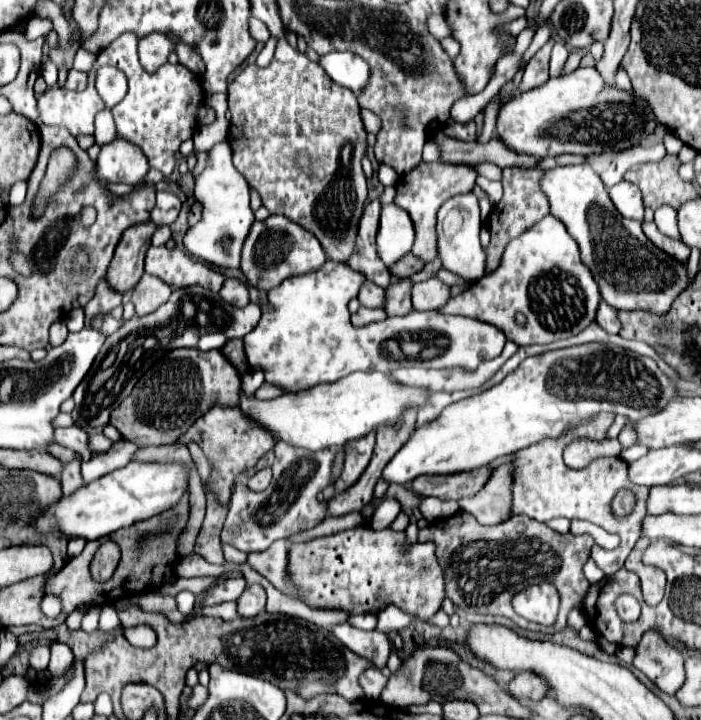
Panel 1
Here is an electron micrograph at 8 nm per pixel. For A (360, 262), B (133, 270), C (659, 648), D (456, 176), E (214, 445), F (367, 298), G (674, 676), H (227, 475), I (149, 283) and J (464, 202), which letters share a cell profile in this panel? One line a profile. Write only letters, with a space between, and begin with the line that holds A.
A
B
C G
D
E H
F
I
J

